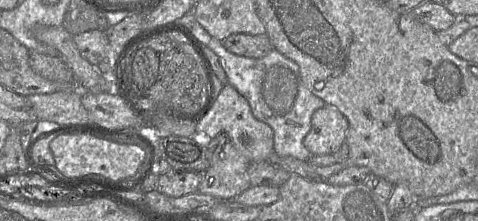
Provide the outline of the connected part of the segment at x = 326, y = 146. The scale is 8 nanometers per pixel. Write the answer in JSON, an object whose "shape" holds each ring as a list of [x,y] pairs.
{"shape":[[[326,104],[312,115],[311,129],[303,144],[313,156],[334,154],[345,143],[347,129],[346,117]]]}

